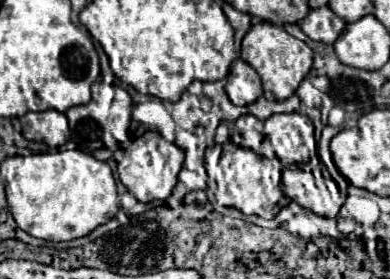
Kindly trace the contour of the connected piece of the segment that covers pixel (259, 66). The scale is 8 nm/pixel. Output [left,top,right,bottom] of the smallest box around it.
[241,23,313,101]

